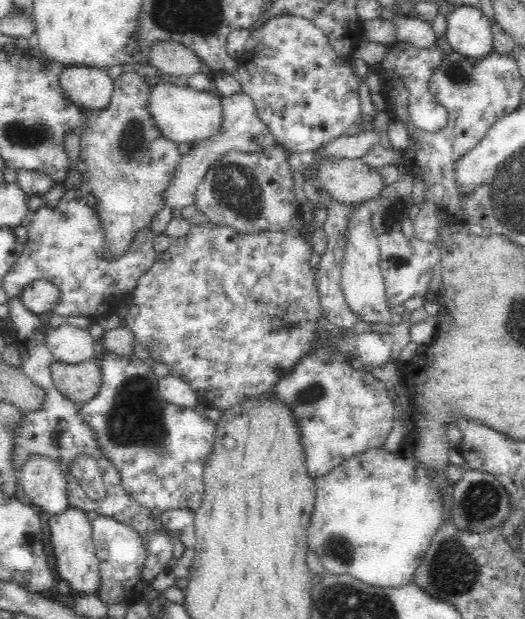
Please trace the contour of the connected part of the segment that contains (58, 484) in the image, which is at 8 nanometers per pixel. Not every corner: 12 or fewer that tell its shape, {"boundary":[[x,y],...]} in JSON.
{"boundary":[[45,455],[25,461],[18,483],[38,510],[69,509],[65,477]]}

